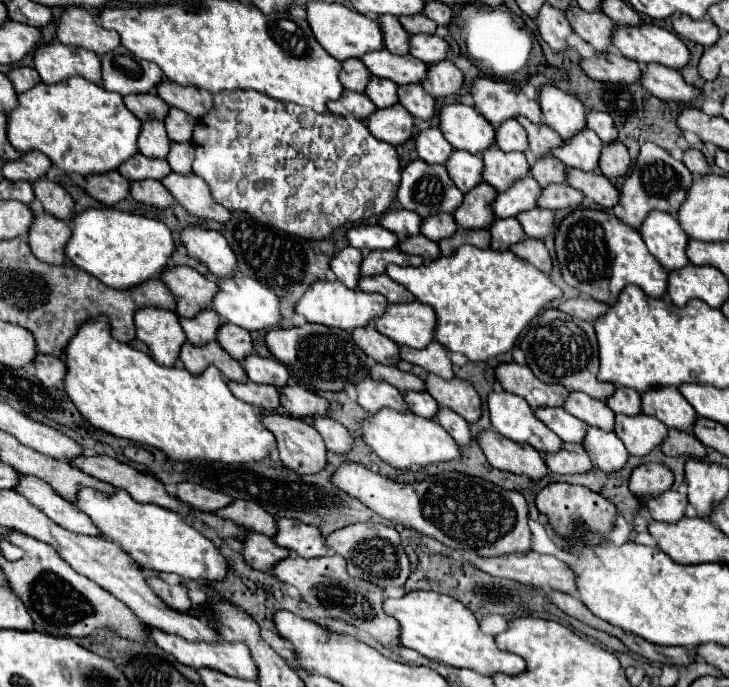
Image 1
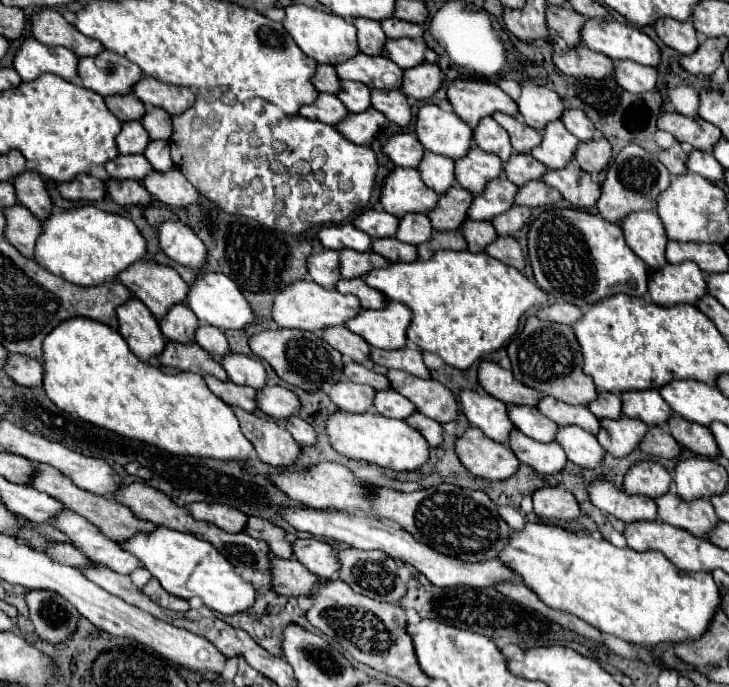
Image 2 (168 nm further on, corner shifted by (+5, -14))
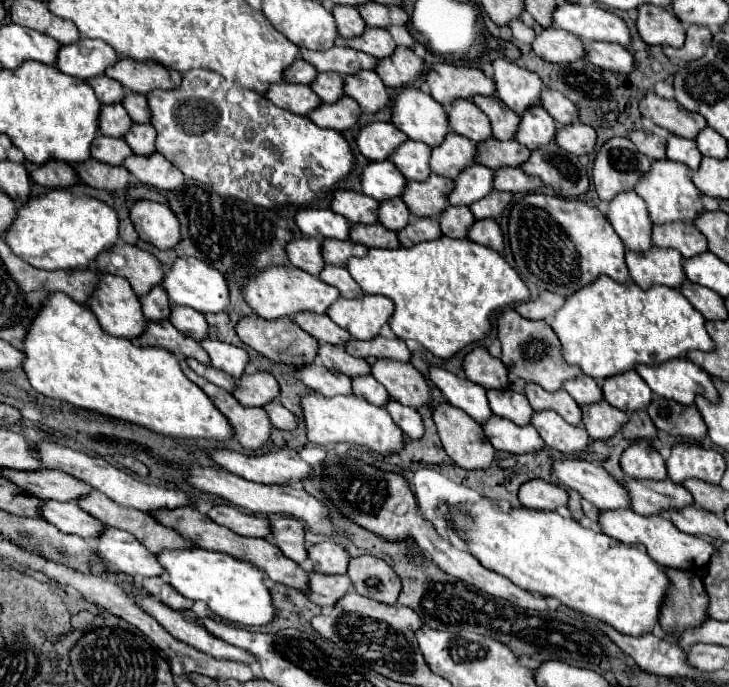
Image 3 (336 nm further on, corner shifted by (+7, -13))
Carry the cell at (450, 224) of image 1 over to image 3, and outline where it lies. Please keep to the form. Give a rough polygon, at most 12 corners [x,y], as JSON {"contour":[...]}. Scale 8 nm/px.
{"contour":[[400,197],[380,203],[378,217],[398,233],[412,215]]}

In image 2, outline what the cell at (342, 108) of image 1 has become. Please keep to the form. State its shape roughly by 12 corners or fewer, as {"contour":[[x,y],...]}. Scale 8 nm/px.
{"contour":[[318,94],[300,116],[338,124],[348,110],[332,94]]}

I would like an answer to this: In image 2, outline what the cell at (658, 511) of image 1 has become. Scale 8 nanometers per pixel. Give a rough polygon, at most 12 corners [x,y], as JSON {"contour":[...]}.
{"contour":[[608,480],[588,482],[590,502],[622,522],[656,520],[656,504]]}

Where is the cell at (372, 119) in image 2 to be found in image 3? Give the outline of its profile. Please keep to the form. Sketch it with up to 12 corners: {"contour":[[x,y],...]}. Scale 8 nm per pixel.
{"contour":[[350,97],[322,103],[308,117],[324,129],[352,129],[362,115]]}

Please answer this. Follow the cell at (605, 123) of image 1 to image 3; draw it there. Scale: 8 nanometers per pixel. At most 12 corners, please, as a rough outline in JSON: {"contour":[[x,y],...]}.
{"contour":[[542,91],[544,109],[560,127],[578,121],[576,105],[562,93]]}

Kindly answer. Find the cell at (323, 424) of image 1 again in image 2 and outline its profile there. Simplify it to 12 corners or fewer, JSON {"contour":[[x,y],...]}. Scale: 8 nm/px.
{"contour":[[298,416],[282,424],[298,444],[314,446],[316,432]]}

